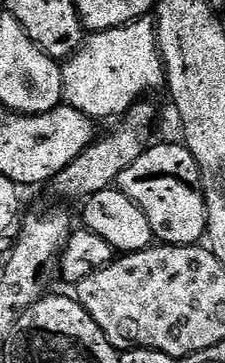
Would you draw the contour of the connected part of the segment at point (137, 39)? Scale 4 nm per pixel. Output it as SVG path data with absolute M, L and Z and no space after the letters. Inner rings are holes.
M144 19L135 20L120 28L92 33L87 39L60 67L60 99L66 107L92 120L111 115L120 117L144 95L141 93L147 88L145 67L149 64L149 46L154 41L154 27Z

